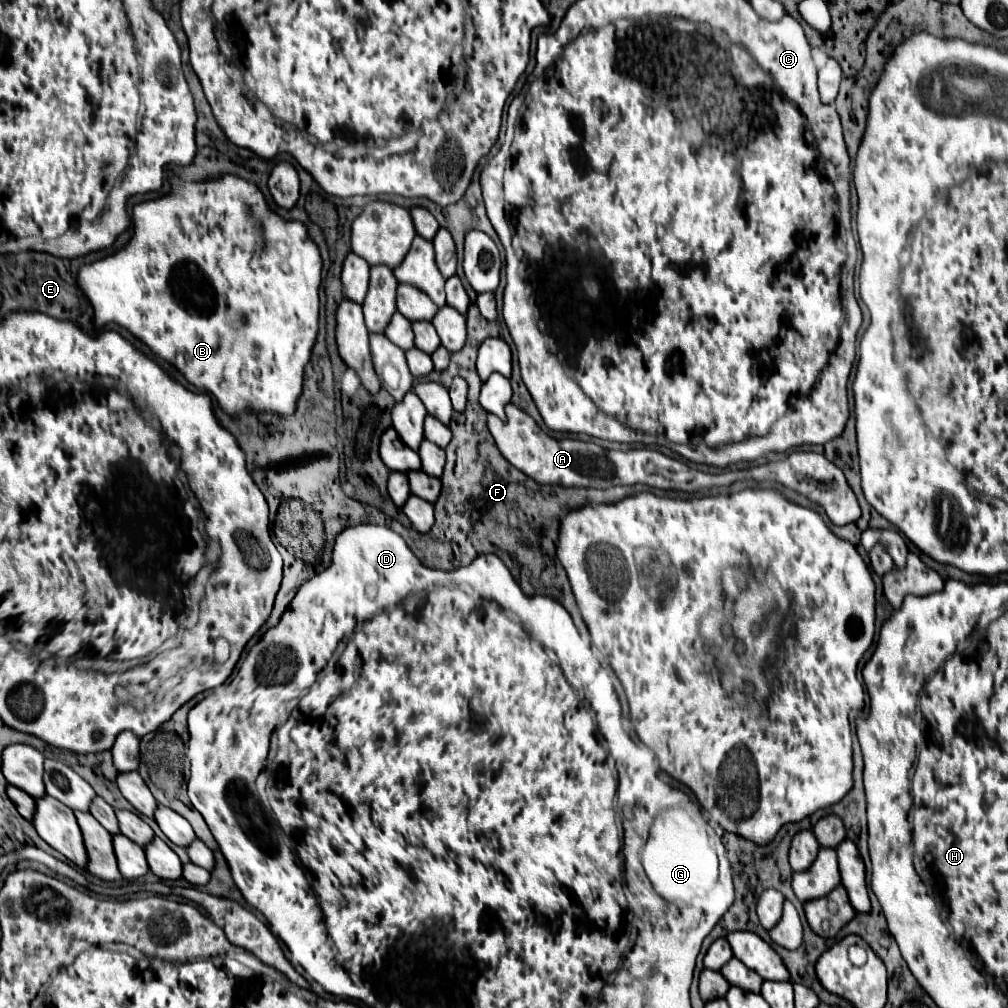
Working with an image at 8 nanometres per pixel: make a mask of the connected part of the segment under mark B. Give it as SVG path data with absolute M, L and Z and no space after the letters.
M170 173L168 183L170 183L168 195L134 205L132 209L134 233L120 251L96 263L80 267L78 281L80 281L80 289L84 289L84 295L90 299L94 307L94 327L101 330L106 323L118 323L120 327L126 327L136 339L146 343L154 355L174 365L188 383L214 395L220 409L230 417L238 417L242 413L252 413L252 415L274 413L280 417L290 417L292 413L296 413L298 397L302 397L304 367L308 365L308 359L312 359L312 349L318 337L318 317L320 317L318 289L322 283L322 265L324 265L318 245L314 243L314 239L308 233L308 227L302 221L284 221L270 207L270 201L264 197L264 193L256 183L246 181L234 173L222 173L206 181L188 181L182 175Z

